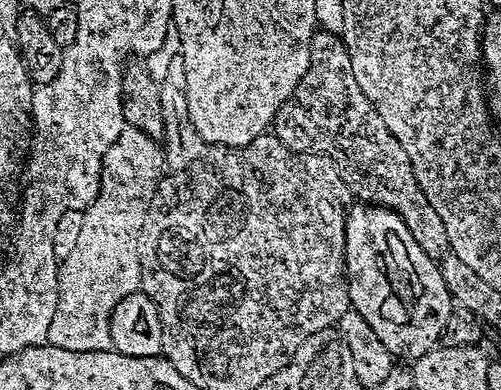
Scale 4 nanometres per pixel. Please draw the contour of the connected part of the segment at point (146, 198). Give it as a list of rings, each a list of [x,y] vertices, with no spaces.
[[[127,126],[116,137],[112,149],[102,158],[102,184],[92,206],[83,212],[84,224],[76,249],[62,260],[58,271],[57,303],[55,316],[49,329],[52,339],[49,346],[70,349],[72,352],[98,352],[112,349],[110,319],[112,309],[126,296],[141,288],[142,270],[139,261],[139,235],[144,225],[146,211],[154,196],[158,182],[164,178],[166,152],[159,140],[145,135],[136,128]]]

